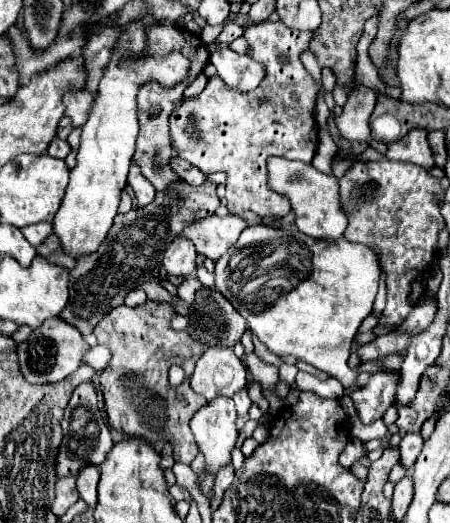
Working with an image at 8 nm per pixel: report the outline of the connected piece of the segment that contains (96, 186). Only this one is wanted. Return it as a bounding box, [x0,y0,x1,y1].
[53,16,189,260]

